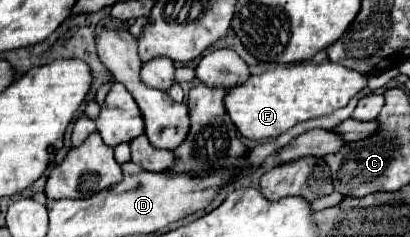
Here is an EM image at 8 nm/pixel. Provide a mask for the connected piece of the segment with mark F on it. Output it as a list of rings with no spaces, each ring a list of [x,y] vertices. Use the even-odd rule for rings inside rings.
[[[332,62],[277,64],[262,74],[248,78],[244,86],[236,86],[236,90],[228,90],[224,98],[224,106],[234,126],[244,138],[266,140],[266,138],[278,138],[282,132],[290,130],[298,122],[306,122],[310,118],[332,114],[334,110],[344,108],[348,100],[356,92],[360,92],[366,84],[368,84],[368,76]]]

